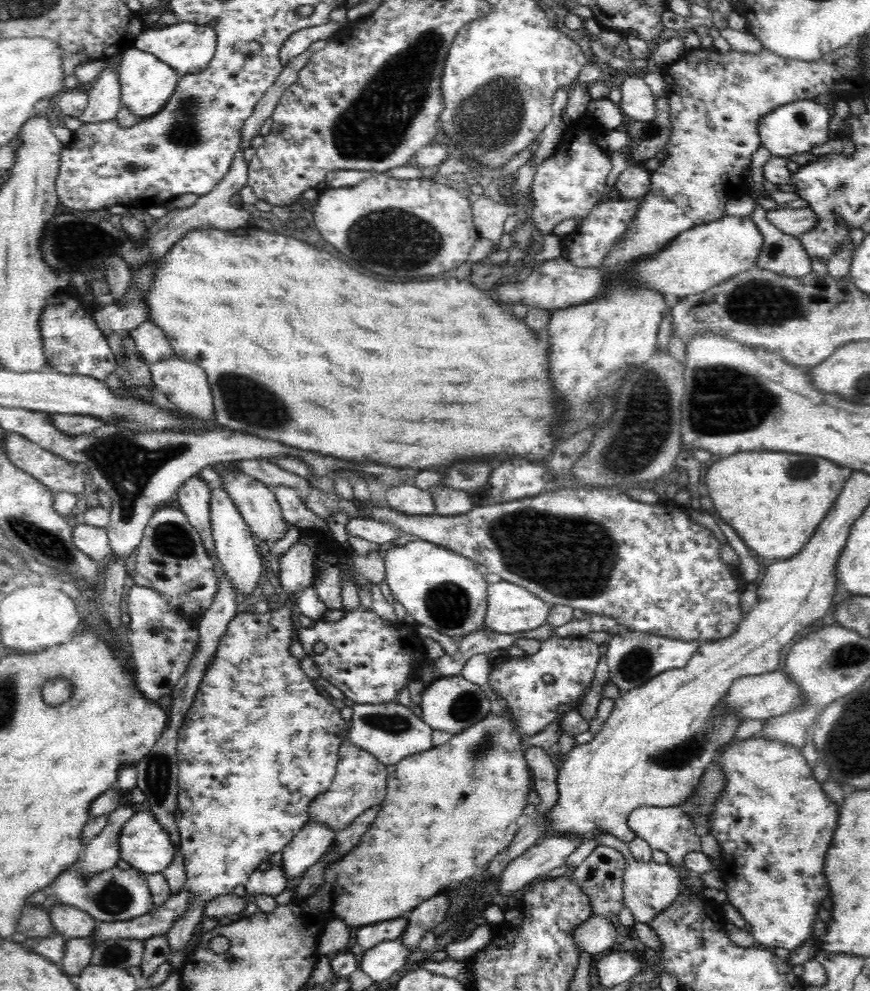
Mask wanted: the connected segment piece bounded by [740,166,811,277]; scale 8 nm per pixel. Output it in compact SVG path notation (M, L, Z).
M748 166L744 172L740 191L748 194L756 201L756 208L749 214L758 225L763 241L761 251L755 260L755 266L762 270L772 271L784 276L802 277L811 272L811 258L807 255L802 243L794 235L778 230L766 218L766 212L757 202L757 196L751 190L753 173Z

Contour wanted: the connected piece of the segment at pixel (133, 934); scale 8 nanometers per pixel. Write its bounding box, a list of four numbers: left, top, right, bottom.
[93,889,193,947]

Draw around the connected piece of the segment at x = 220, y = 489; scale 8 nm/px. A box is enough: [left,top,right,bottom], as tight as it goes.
[210,483,264,596]

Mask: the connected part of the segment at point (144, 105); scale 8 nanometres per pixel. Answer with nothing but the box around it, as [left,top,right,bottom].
[118,46,180,117]

